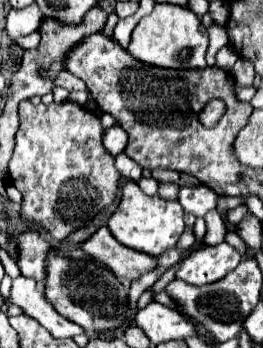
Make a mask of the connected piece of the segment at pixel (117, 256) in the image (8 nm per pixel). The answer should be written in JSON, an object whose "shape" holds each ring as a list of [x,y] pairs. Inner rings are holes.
{"shape":[[[105,226],[99,228],[81,248],[87,254],[95,256],[97,262],[111,268],[111,272],[115,272],[115,276],[119,276],[123,284],[139,280],[143,274],[155,270],[157,266],[155,256],[147,256],[145,252],[137,252],[119,244]]]}

